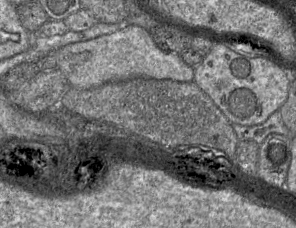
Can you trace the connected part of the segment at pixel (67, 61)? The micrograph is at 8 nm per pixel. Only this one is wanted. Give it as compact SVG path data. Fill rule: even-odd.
M124 25L111 34L68 44L51 54L55 54L55 68L63 73L70 87L77 89L92 89L105 83L134 78L194 81L194 68L186 64L179 53L160 49L149 32L138 25Z

